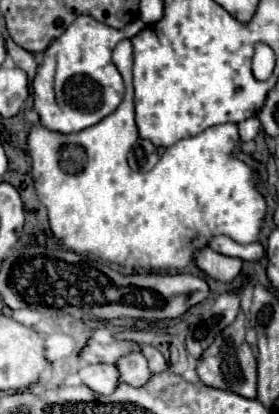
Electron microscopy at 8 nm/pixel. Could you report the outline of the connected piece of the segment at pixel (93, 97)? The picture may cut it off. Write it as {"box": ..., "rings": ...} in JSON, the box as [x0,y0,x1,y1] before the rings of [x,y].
{"box":[46,16,146,134],"rings":[[[78,16],[66,28],[66,32],[54,42],[54,48],[58,50],[54,100],[60,106],[64,120],[46,120],[46,126],[64,134],[72,134],[88,126],[94,126],[96,122],[100,122],[102,118],[116,110],[124,96],[124,82],[118,68],[112,62],[112,50],[120,40],[136,36],[144,26],[146,24],[138,18],[126,24],[122,30],[116,30],[106,24],[100,24],[92,16]]]}

